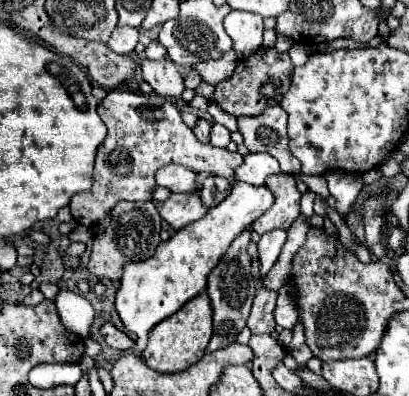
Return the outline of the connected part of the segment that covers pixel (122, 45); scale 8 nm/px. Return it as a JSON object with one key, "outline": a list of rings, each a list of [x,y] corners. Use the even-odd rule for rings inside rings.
{"outline":[[[117,26],[111,34],[111,38],[107,40],[107,46],[115,52],[115,54],[129,54],[133,52],[133,48],[139,42],[139,30],[137,28],[121,28]]]}

